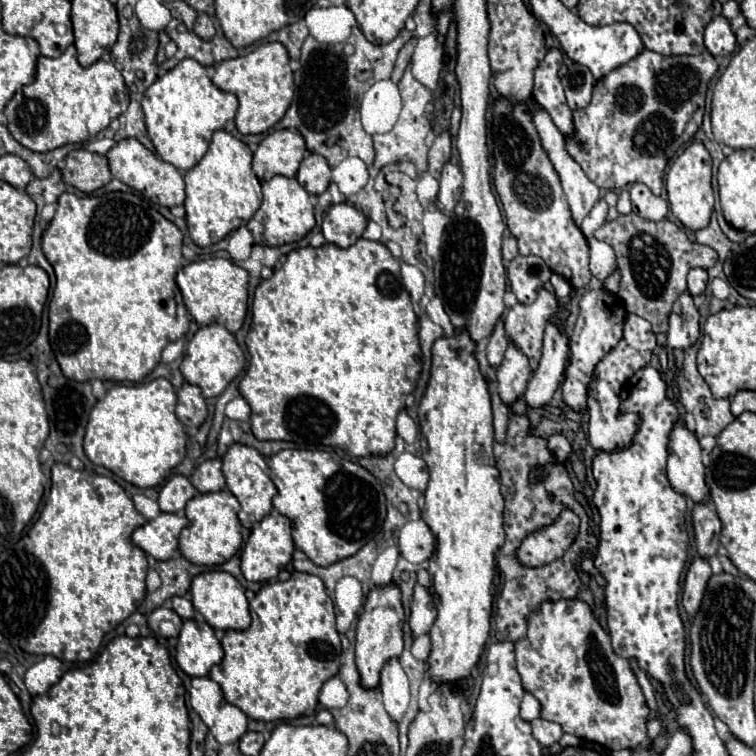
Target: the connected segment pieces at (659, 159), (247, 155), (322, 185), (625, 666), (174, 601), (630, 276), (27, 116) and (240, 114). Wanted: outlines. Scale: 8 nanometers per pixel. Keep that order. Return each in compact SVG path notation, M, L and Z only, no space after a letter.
M643 48L641 56L635 56L633 60L629 60L629 64L623 64L621 68L615 68L613 72L597 80L591 104L583 110L573 112L577 130L573 140L567 138L569 154L581 164L589 180L599 188L617 190L633 182L643 182L655 196L659 196L667 164L677 154L677 150L687 144L699 130L695 112L701 108L703 118L707 84L715 72L717 62L707 50L699 56L663 56Z
M217 130L201 162L184 173L187 184L187 226L189 236L197 246L211 246L223 240L229 232L245 226L261 206L257 178L251 170L251 160L253 154L247 144L243 144L225 130Z
M307 154L297 172L297 180L309 194L319 196L327 190L331 182L331 168L323 156Z
M583 600L543 602L541 608L529 618L527 638L515 644L515 656L523 688L541 702L541 718L561 724L567 734L575 734L581 740L601 744L609 750L637 748L647 740L649 706L641 686L637 684L629 662L613 652L609 634L601 628Z
M173 596L173 598L171 598L171 608L173 608L183 620L193 618L193 614L195 614L191 600L187 600L187 598L183 598L183 596Z
M635 212L605 222L605 226L595 232L595 238L607 242L615 250L617 266L623 276L617 296L621 296L629 312L649 320L655 334L667 332L671 306L687 290L687 272L691 268L709 268L717 262L717 252L713 248L691 242L671 220L651 222Z
M69 46L59 58L39 56L35 82L29 86L23 86L23 94L15 96L13 102L9 102L5 106L5 116L9 120L7 128L19 144L23 144L25 148L29 148L33 152L49 152L49 150L61 148L65 144L85 142L85 140L93 138L95 134L107 130L111 120L117 118L119 114L123 114L127 110L127 106L129 106L129 94L127 94L127 86L125 86L121 72L111 62L105 62L105 60L97 60L89 68L83 68L77 62L75 46Z
M277 42L261 44L259 48L255 48L247 56L239 56L239 58L233 58L233 60L223 60L221 64L215 66L213 84L217 88L225 90L225 92L233 92L239 98L239 110L237 110L237 116L235 116L235 124L237 124L237 130L241 134L263 134L269 128L273 128L283 118L283 114L287 112L295 93L293 72L289 68L289 54L285 52L285 46L277 44Z

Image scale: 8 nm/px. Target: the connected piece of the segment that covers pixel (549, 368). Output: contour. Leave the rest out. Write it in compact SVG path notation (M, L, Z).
M549 324L543 340L543 356L539 360L537 370L533 372L527 392L523 394L529 408L541 408L551 400L551 396L563 382L567 356L569 356L567 336L559 332L555 324Z

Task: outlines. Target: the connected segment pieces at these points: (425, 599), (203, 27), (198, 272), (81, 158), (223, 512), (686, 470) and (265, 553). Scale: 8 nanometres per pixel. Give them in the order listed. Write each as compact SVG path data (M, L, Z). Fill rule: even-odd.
M415 584L415 600L413 600L411 618L409 618L409 626L413 630L413 636L429 632L435 618L437 618L437 608L435 608L429 588Z
M199 14L195 20L195 32L197 32L197 36L201 36L201 40L211 40L215 36L217 28L207 14Z
M225 258L189 262L177 274L177 284L181 288L185 306L195 318L195 322L199 326L217 322L223 324L231 334L235 334L243 326L247 314L247 282L249 282L249 272Z
M85 148L73 150L65 160L63 180L85 194L91 194L111 182L107 158L93 154Z
M227 490L213 492L213 494L199 494L193 500L189 500L185 514L191 526L179 534L181 554L197 566L217 566L233 558L239 552L243 542L241 522L237 518L237 512L239 512L239 502Z
M677 422L669 442L667 476L673 490L691 498L693 504L703 504L709 496L701 454L703 450L697 436L691 434L683 422Z
M273 510L269 516L253 526L251 536L241 552L241 572L249 582L269 582L271 578L277 578L277 574L291 562L293 552L295 544L291 538L291 522L289 518Z

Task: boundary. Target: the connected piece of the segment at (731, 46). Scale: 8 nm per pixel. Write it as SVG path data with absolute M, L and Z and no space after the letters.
M723 14L715 16L705 28L705 46L713 56L727 56L735 50L735 32Z

